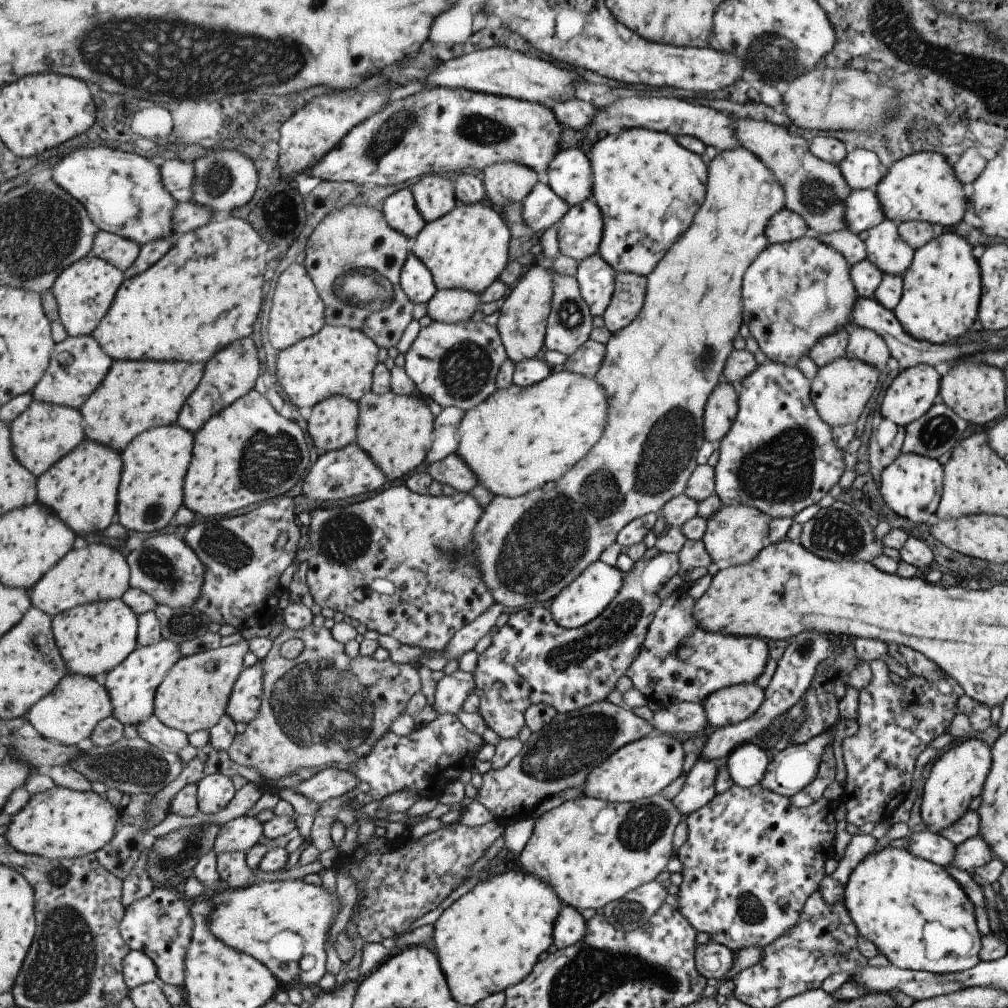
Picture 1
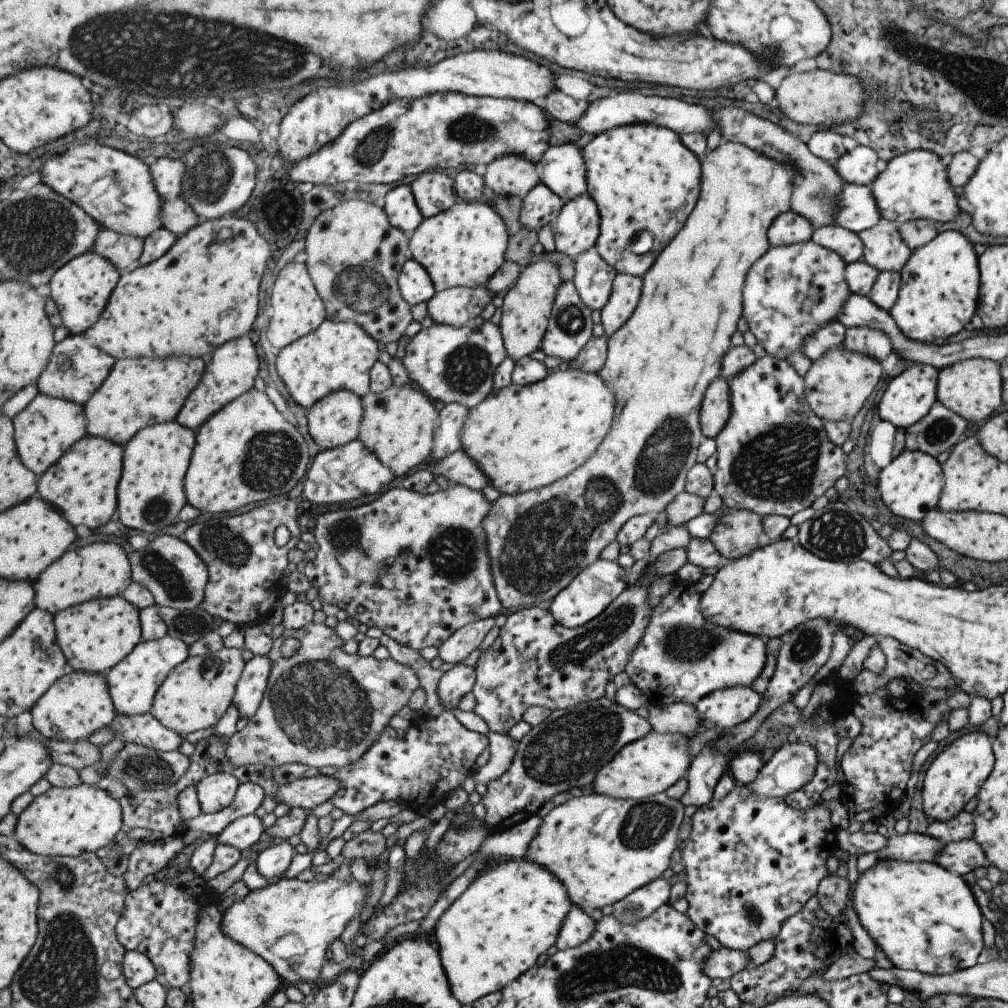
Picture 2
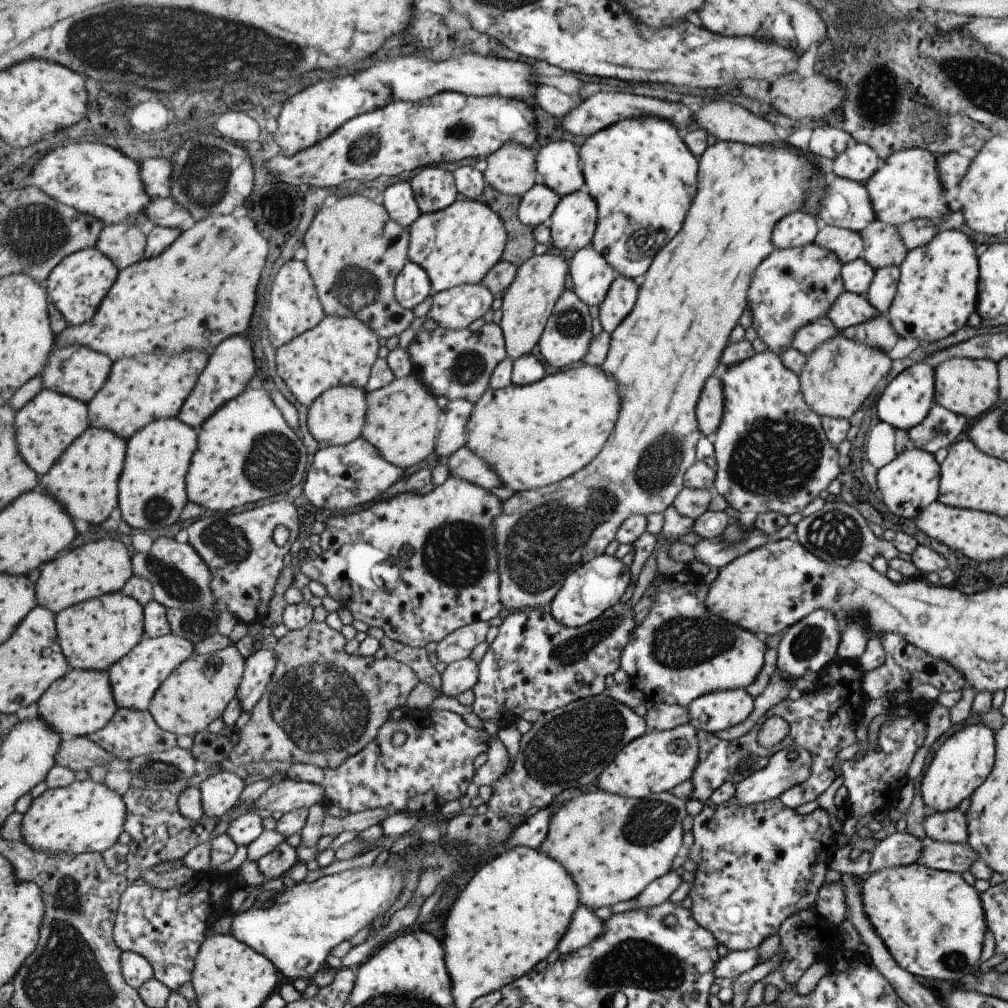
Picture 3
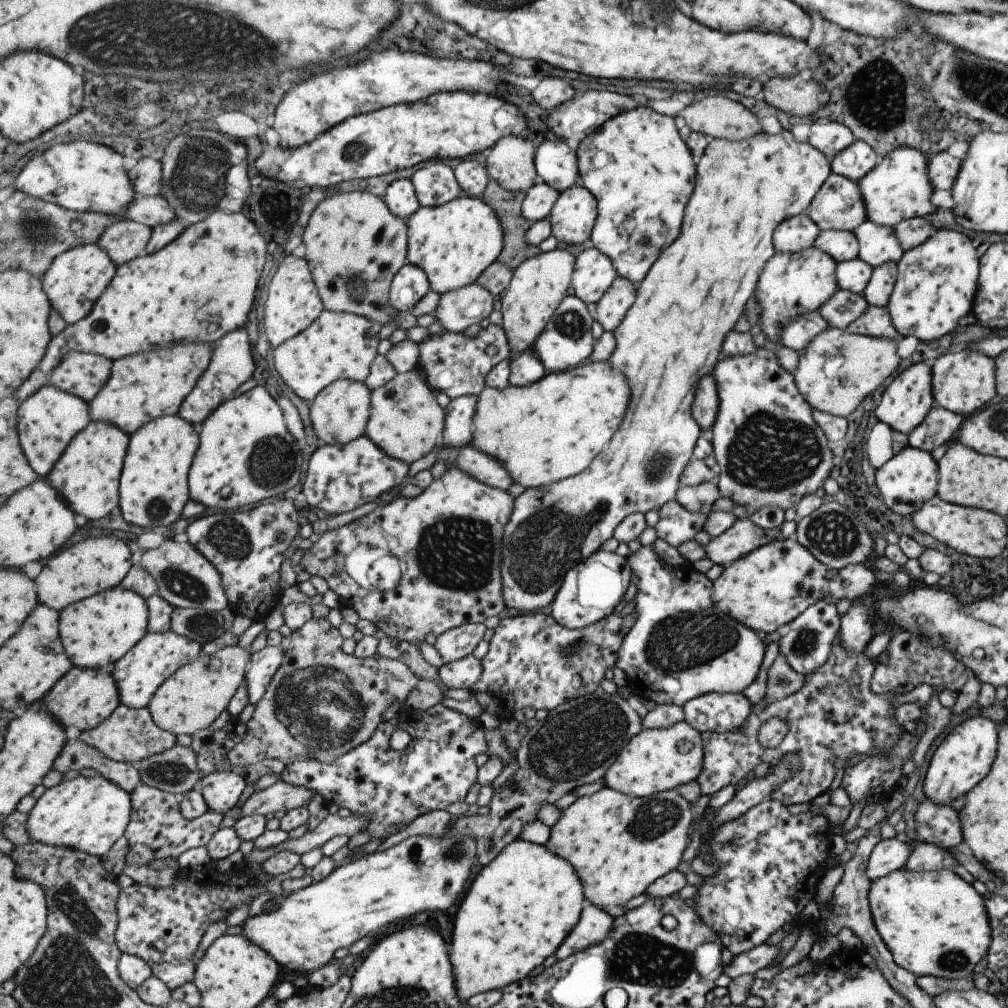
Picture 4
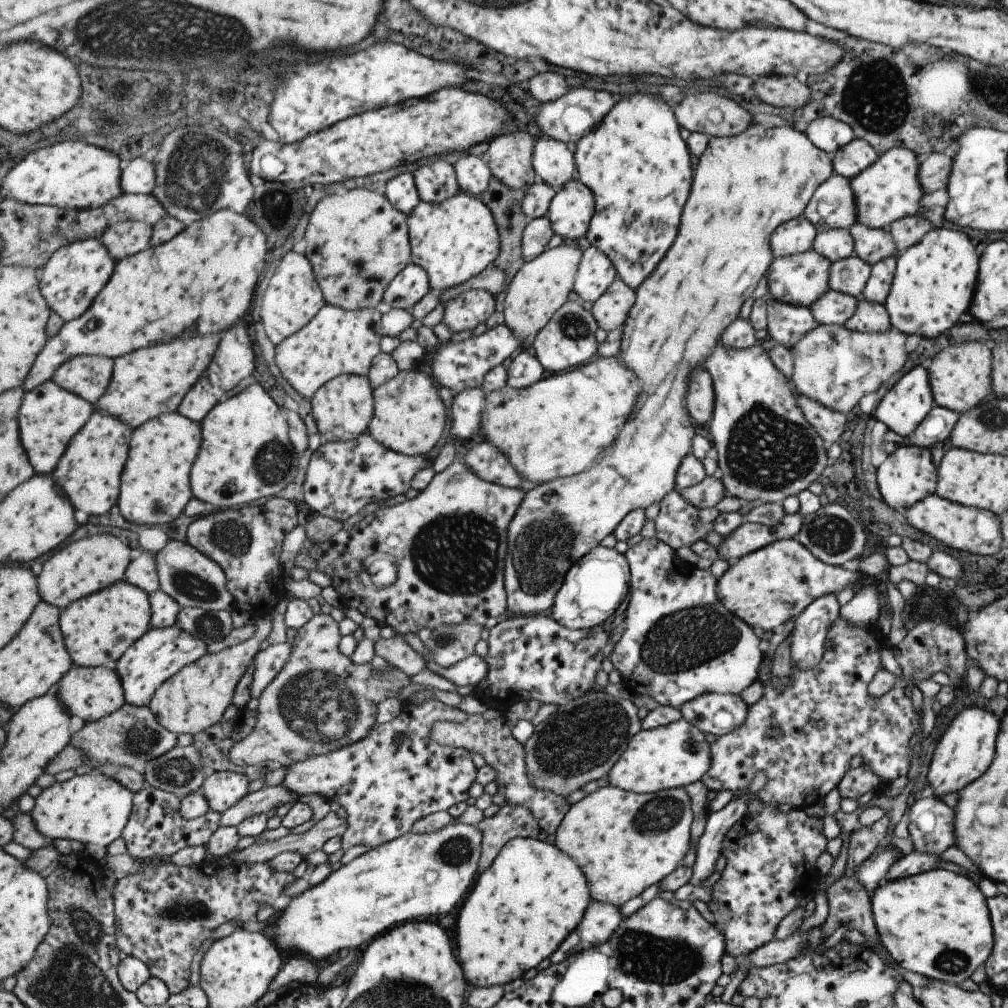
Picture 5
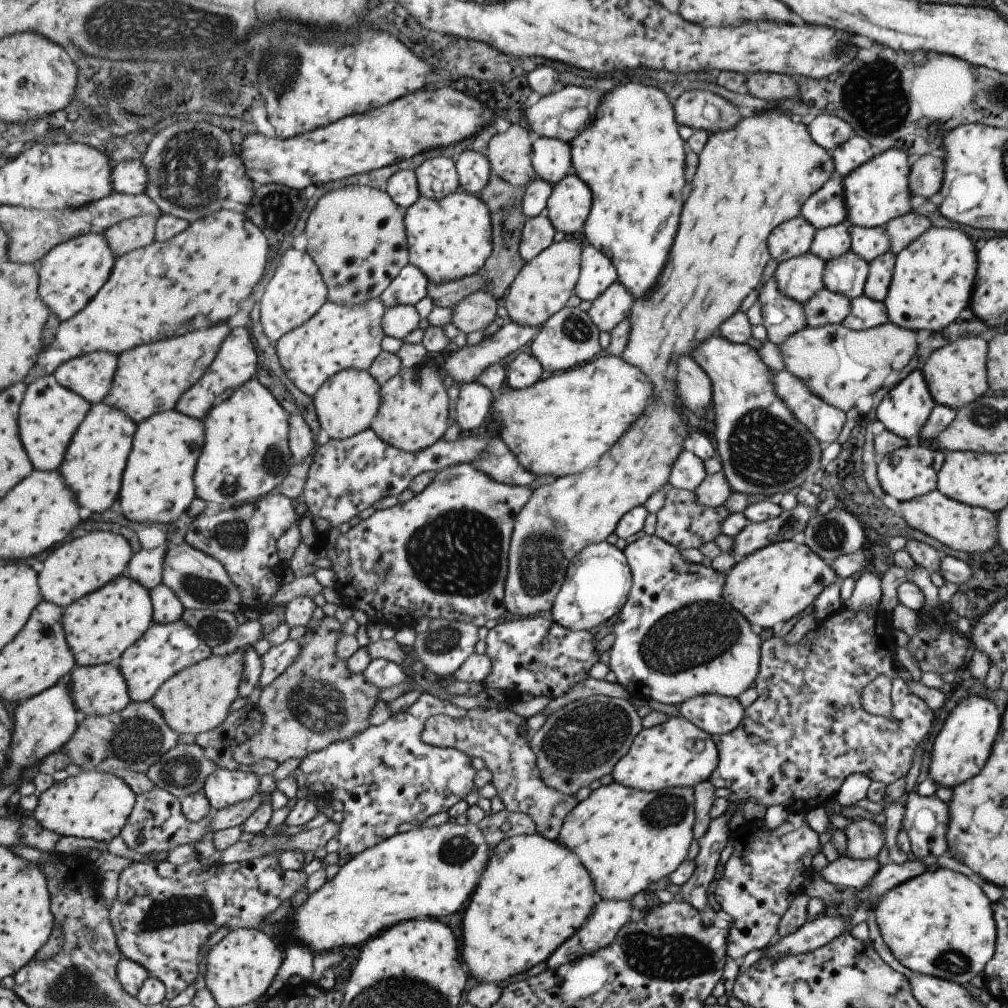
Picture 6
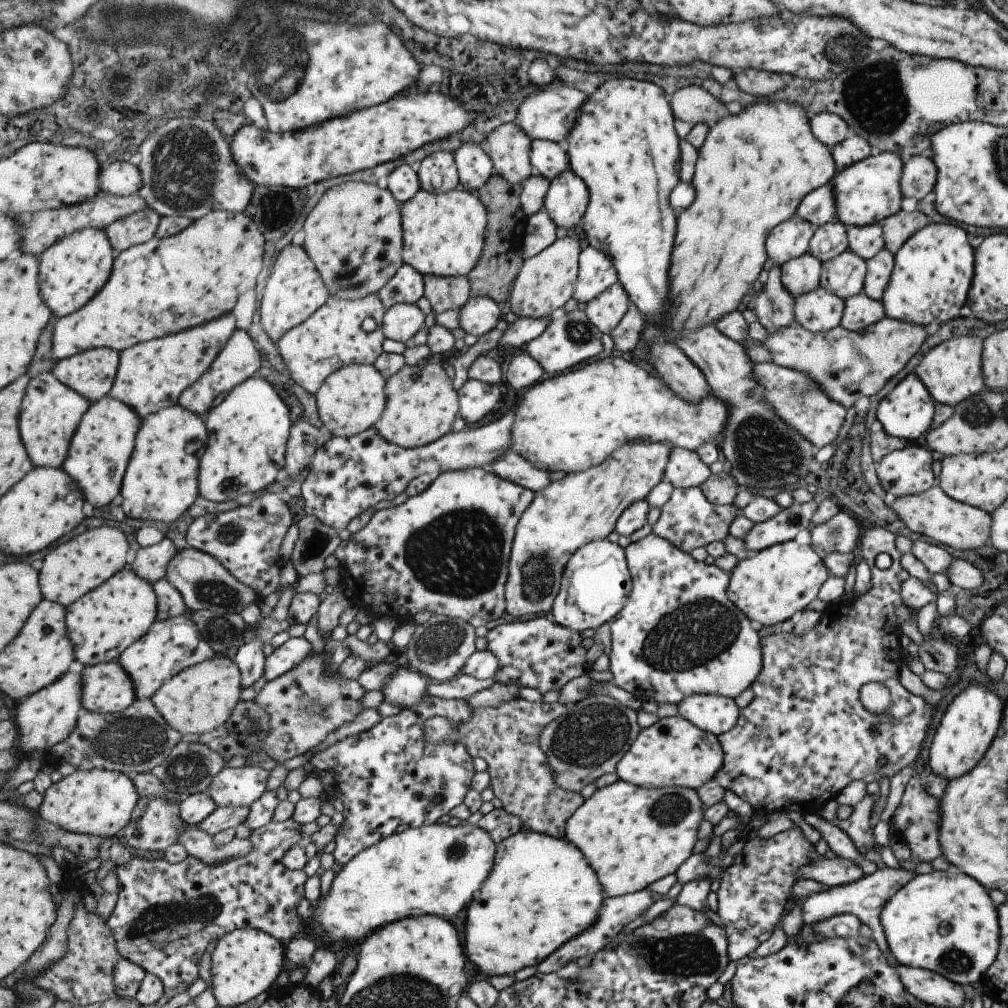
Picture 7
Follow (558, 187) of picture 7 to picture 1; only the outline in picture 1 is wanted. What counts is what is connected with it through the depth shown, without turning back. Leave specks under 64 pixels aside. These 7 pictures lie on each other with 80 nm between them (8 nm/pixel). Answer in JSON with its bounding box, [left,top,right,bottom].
[560,199,604,263]

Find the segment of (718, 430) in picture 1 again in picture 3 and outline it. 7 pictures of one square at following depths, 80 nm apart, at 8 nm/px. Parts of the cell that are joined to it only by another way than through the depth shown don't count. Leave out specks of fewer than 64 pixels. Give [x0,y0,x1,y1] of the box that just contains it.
[696,377,723,436]

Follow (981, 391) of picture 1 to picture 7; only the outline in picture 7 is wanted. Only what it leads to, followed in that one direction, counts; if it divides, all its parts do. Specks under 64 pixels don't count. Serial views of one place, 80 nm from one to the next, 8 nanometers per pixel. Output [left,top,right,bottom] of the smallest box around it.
[913,336,985,407]

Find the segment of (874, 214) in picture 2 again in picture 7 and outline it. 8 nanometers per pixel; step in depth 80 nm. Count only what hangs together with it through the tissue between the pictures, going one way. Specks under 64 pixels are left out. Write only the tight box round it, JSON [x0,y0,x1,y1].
[795,182,836,228]

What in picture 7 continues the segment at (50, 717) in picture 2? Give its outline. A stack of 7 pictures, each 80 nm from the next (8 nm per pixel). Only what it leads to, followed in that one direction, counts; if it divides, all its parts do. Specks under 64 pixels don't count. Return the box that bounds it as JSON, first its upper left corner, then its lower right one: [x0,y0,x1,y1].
[82,660,136,713]

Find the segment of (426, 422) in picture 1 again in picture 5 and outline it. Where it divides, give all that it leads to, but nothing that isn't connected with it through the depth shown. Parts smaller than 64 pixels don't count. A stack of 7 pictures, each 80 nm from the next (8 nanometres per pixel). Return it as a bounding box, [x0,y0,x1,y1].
[367,368,447,456]

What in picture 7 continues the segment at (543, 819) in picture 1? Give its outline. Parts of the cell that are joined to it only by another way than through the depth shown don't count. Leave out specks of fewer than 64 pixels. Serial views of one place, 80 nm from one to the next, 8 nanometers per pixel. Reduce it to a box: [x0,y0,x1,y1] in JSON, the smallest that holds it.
[565,779,704,897]

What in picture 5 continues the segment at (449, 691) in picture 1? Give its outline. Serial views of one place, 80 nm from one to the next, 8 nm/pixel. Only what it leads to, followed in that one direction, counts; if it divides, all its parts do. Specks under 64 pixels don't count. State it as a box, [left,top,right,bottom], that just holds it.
[428,654,489,688]

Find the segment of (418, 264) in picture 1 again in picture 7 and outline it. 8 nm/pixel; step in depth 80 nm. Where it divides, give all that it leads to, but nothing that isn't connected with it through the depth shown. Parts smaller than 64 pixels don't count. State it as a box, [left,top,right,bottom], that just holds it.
[379,263,425,310]

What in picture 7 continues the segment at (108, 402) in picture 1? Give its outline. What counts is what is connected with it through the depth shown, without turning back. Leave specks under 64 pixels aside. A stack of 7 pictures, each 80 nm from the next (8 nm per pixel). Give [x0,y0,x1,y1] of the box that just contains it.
[110,314,237,419]

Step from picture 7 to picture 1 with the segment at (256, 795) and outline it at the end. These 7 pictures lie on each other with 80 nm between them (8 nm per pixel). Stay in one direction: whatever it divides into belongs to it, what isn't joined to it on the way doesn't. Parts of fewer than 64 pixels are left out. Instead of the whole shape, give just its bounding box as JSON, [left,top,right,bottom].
[198,773,235,814]

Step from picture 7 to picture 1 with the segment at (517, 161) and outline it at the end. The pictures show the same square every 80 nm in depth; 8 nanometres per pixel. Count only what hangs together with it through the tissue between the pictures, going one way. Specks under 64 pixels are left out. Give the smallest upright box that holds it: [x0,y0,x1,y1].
[484,163,539,208]

